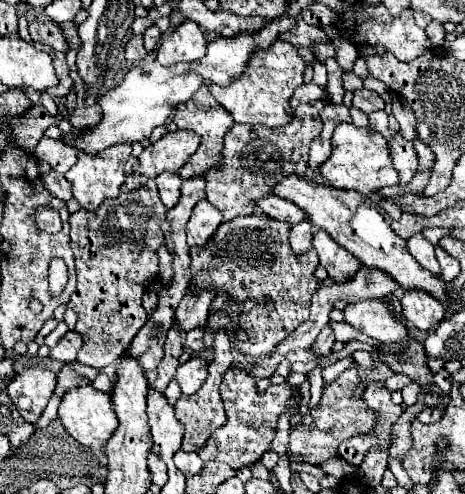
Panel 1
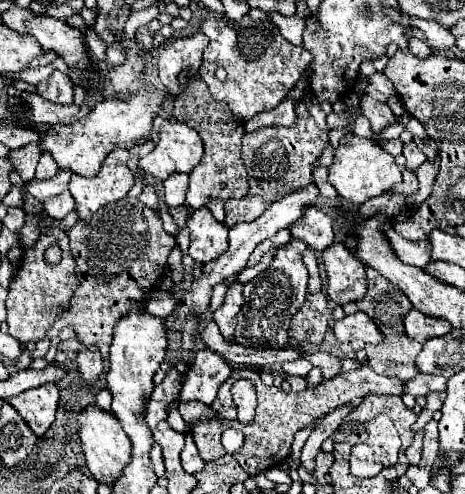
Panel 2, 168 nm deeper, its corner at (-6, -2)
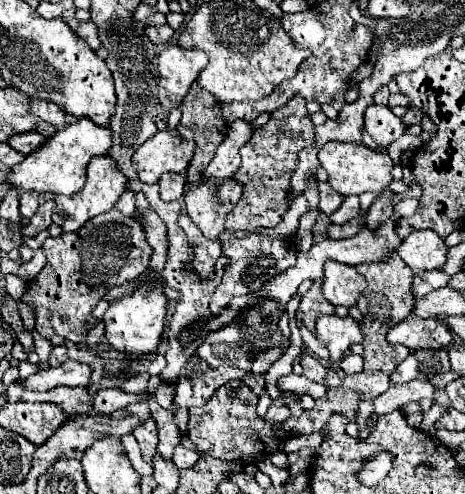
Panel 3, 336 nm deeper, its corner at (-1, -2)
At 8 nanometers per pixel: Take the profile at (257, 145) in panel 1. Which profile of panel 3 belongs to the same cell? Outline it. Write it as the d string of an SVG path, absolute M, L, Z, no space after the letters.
M293 97L287 105L273 111L271 119L251 135L251 139L241 147L241 167L235 173L235 179L243 185L245 193L235 209L225 217L227 229L271 227L281 221L281 215L287 211L285 197L297 163L297 153L313 143L313 129L315 125L305 109L305 101Z

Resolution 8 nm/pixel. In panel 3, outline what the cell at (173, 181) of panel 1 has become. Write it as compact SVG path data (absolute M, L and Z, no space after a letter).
M165 173L159 179L159 187L161 187L161 199L163 201L177 201L183 195L183 189L185 189L185 175Z

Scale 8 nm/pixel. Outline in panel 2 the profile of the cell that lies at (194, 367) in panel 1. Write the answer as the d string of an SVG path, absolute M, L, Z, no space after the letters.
M210 349L196 351L194 363L182 385L180 399L182 401L202 401L210 405L216 399L218 387L230 377L232 371L234 371L234 363L226 361L222 355Z

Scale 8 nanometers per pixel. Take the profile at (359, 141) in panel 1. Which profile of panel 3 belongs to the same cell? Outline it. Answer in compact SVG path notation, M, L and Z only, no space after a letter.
M331 141L327 143L321 153L319 153L319 161L323 165L323 169L329 173L329 185L341 193L343 197L349 195L361 195L365 191L373 191L373 193L381 193L383 189L389 187L389 183L393 181L391 169L393 169L393 161L387 153L383 151L373 151L369 147L365 147L363 143L343 143L343 141Z

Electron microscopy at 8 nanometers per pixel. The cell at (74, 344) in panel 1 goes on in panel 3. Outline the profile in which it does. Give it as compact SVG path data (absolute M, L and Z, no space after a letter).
M59 345L59 347L53 347L51 355L49 355L49 365L51 367L59 367L63 361L67 361L67 347L65 345Z

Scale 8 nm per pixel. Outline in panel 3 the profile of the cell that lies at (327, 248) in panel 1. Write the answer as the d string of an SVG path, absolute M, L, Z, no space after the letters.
M325 263L323 275L323 295L331 305L353 307L361 295L361 287L355 287L355 269L343 263Z

